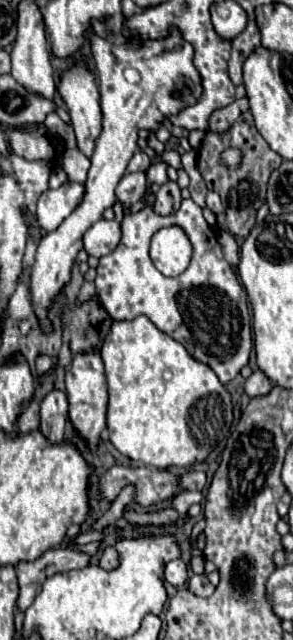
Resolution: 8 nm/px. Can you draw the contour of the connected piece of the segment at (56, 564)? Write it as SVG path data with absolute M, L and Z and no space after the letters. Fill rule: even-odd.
M51 549L43 553L43 557L35 561L21 561L17 563L17 579L19 579L19 597L17 597L17 609L27 611L27 607L33 603L37 593L41 591L41 585L47 577L83 569L89 565L89 555L69 551L69 549Z

